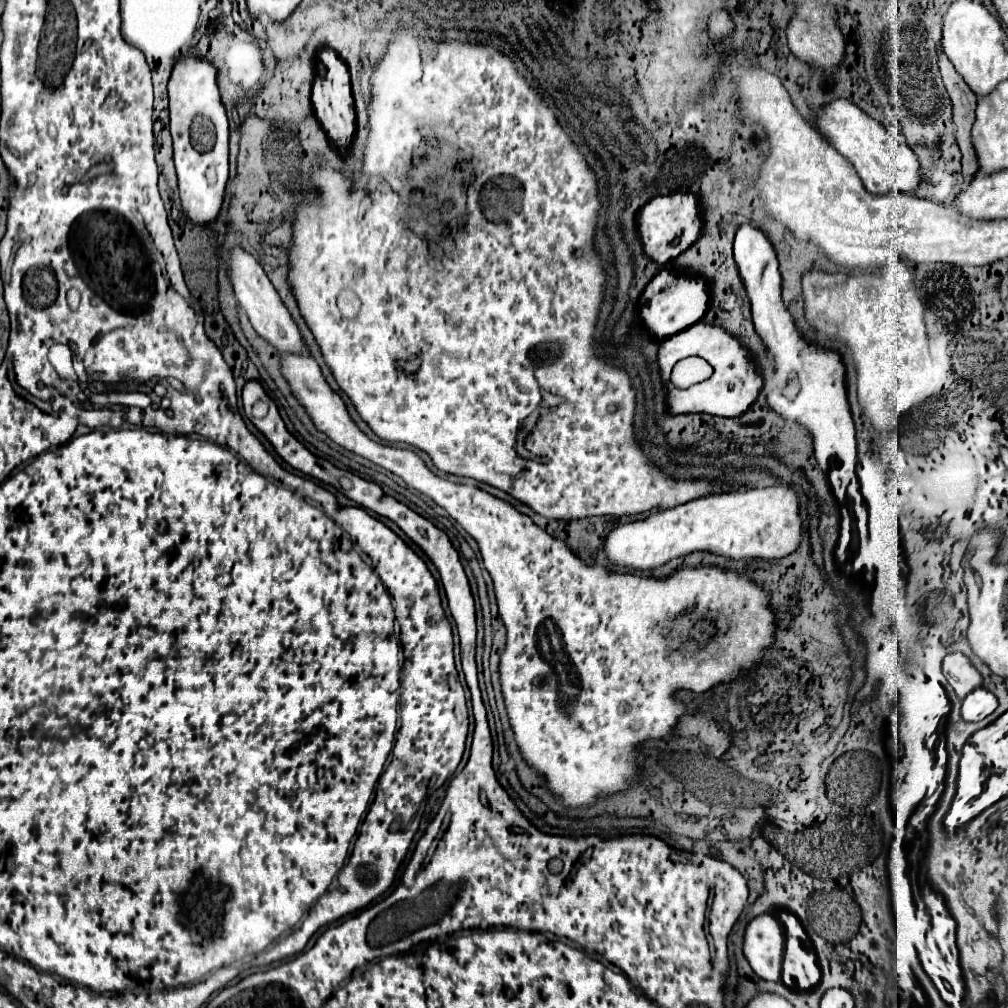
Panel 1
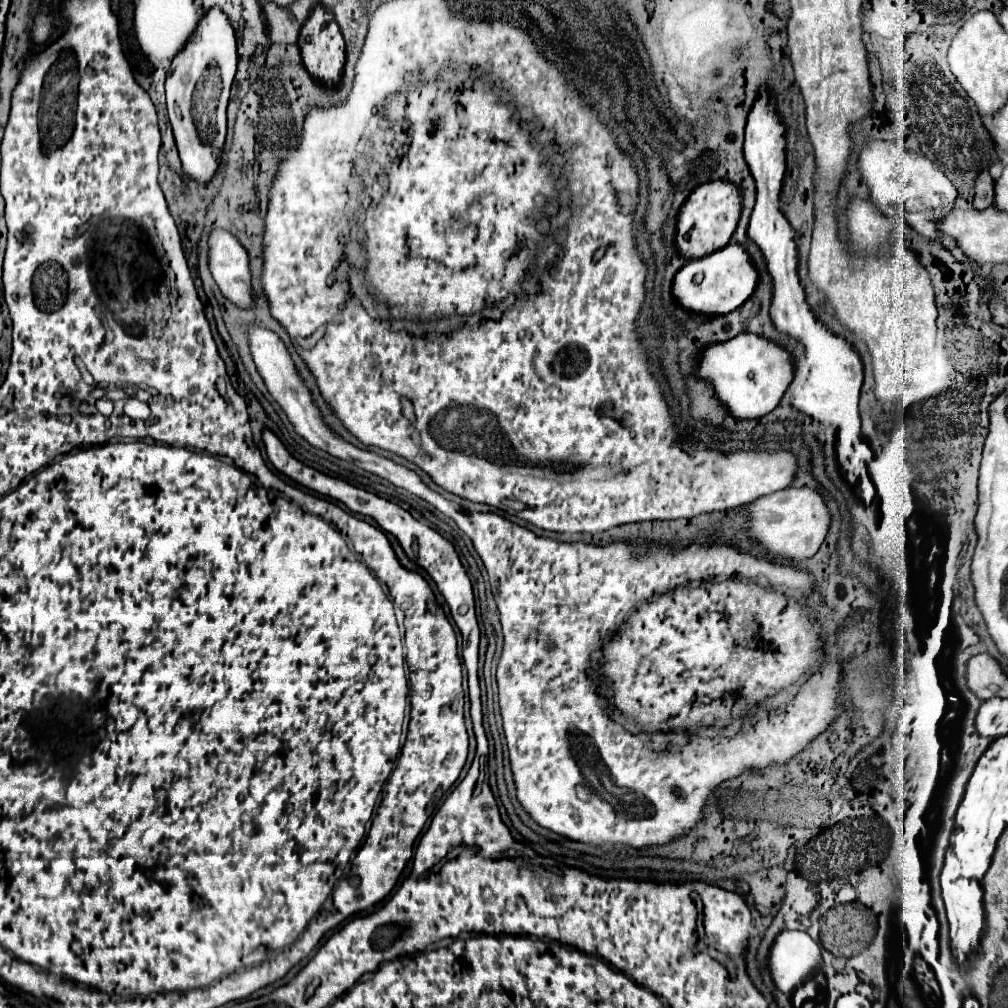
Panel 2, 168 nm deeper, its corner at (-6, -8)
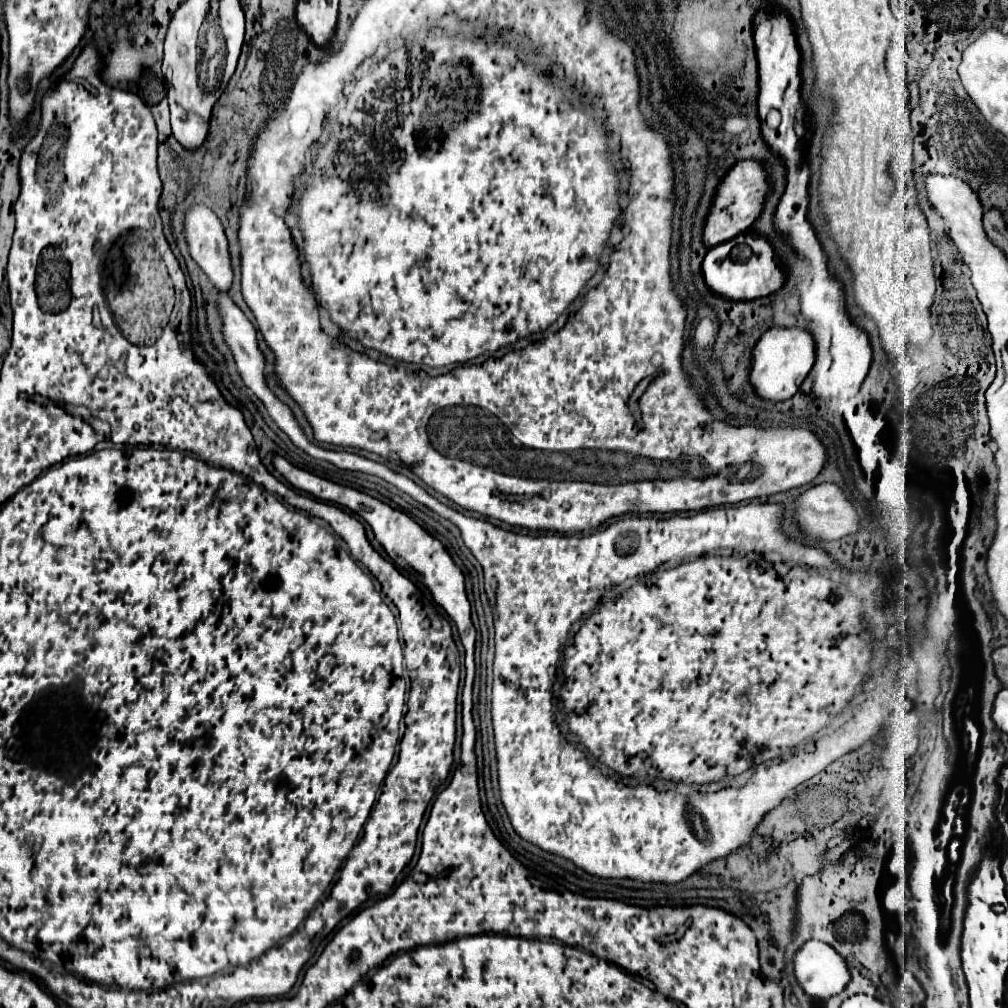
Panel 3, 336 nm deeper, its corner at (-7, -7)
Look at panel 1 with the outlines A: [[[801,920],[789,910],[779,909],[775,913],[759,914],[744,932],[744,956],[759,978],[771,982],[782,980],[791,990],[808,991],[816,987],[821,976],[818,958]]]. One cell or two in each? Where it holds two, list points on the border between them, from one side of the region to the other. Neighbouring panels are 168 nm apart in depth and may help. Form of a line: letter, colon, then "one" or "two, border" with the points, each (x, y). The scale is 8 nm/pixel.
A: two, border (775, 913), (774, 915), (784, 935), (781, 979)

